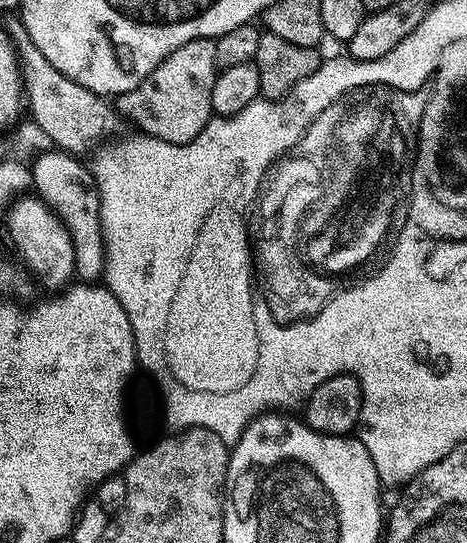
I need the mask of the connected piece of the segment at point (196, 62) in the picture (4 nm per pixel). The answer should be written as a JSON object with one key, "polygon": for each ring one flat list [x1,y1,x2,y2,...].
{"polygon":[[200,37,191,43,183,43,147,79,126,93,119,93,115,98,115,108,122,118,134,121,140,132,147,137,157,137,167,143,182,145,191,143,199,131,214,116,211,107,211,91,219,70,215,63,215,40]]}

